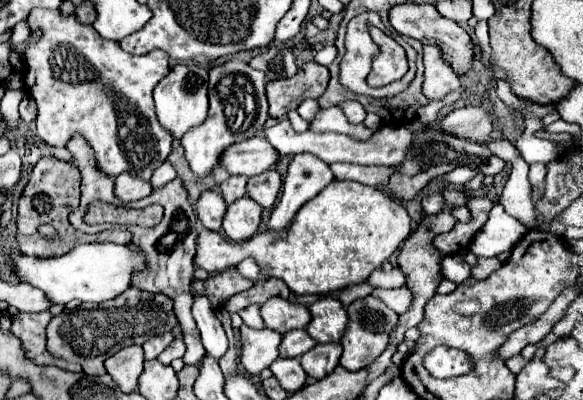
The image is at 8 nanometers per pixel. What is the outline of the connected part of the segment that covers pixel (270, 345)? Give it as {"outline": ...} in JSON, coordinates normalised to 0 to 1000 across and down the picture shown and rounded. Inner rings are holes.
{"outline":[[[412,820],[412,905],[429,940],[443,940],[477,895],[477,865],[484,840],[460,820],[432,825]]]}

